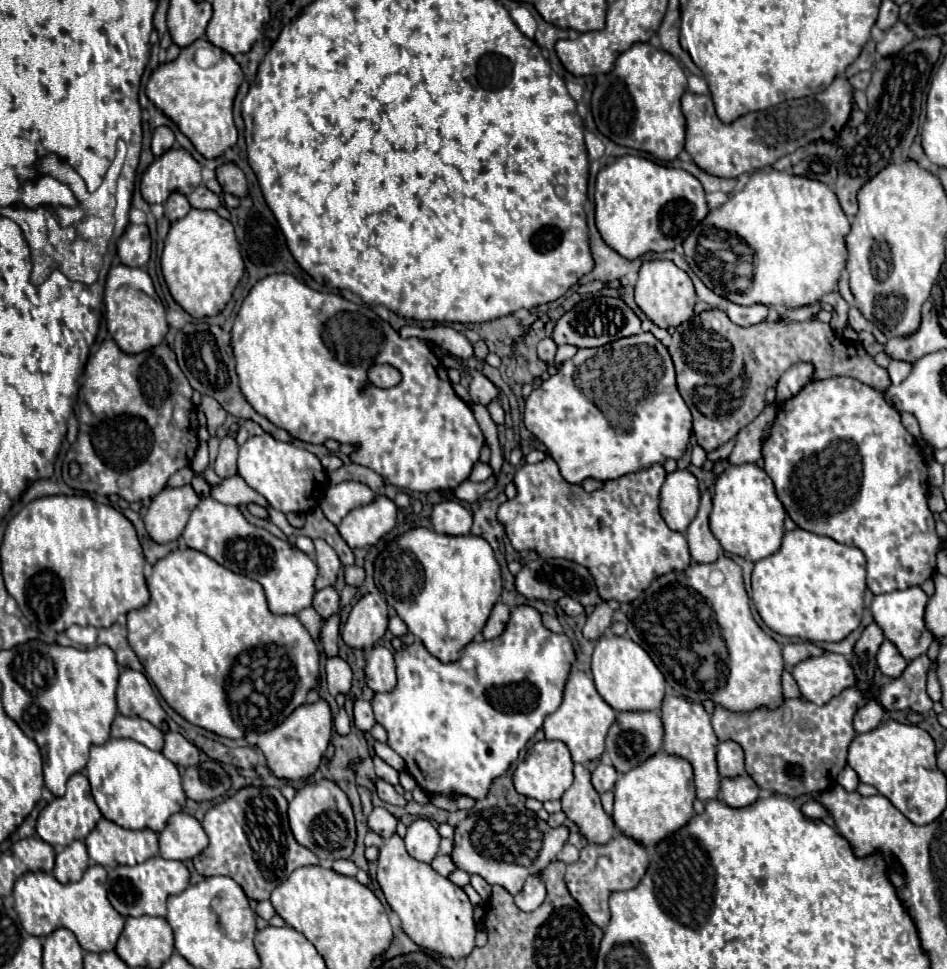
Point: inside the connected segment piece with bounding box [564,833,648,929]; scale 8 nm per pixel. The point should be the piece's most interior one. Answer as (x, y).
(617, 865)

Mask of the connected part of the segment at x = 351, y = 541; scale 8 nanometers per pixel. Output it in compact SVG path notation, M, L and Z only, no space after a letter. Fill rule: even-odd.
M378 495L372 503L352 509L338 525L338 531L352 549L370 547L392 531L396 525L396 513L398 507L394 501L390 501L386 495Z

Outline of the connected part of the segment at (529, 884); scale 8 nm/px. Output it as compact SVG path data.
M540 873L530 875L530 877L526 879L522 891L514 895L516 905L518 905L522 911L534 911L534 909L538 909L544 899L546 899L546 885L544 885Z

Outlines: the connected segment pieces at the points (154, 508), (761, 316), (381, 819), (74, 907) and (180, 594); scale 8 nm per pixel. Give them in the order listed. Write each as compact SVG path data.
M192 485L164 487L150 503L144 525L156 543L168 543L180 537L190 513L200 503Z
M730 303L728 309L726 309L726 313L728 313L728 317L736 325L750 327L750 325L762 323L768 317L768 307L766 305L748 305L748 307L742 307L742 305Z
M374 807L372 813L366 817L366 825L368 829L376 831L382 839L388 839L396 833L396 817L384 807Z
M90 865L80 881L64 885L52 873L30 871L14 883L12 895L22 927L36 937L46 937L58 927L66 927L76 935L82 949L102 953L116 947L116 939L124 927L124 917L108 901L106 869L102 865Z
M176 549L172 553L168 553L166 557L158 559L152 565L152 575L148 577L148 589L150 589L150 601L146 607L130 611L128 613L128 643L134 649L134 653L138 655L148 679L156 685L158 693L164 697L164 701L176 711L180 713L186 721L204 727L216 735L222 737L230 737L230 739L238 739L244 737L248 733L264 733L268 729L272 729L276 723L282 723L296 707L300 707L300 703L306 703L306 693L316 685L316 675L318 675L318 649L314 639L310 637L310 633L306 631L306 627L298 621L296 615L272 615L264 597L264 589L258 581L248 579L244 575L238 575L222 565L218 565L214 559L210 559L208 555L196 551L196 549Z

